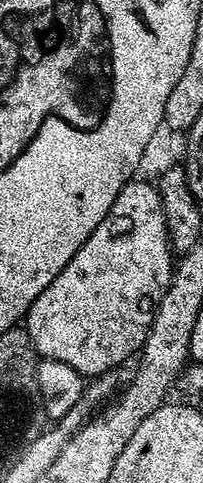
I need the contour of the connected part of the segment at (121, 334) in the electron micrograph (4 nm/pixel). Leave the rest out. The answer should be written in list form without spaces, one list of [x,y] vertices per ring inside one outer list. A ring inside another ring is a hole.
[[[134,178],[115,197],[115,205],[99,221],[99,225],[83,241],[83,245],[63,265],[59,277],[35,297],[23,320],[23,328],[29,334],[36,354],[42,359],[54,359],[71,365],[80,375],[92,377],[112,372],[113,367],[125,363],[142,350],[152,317],[159,308],[163,295],[172,281],[175,266],[173,248],[169,246],[169,234],[165,228],[163,205],[152,182],[144,183]]]

